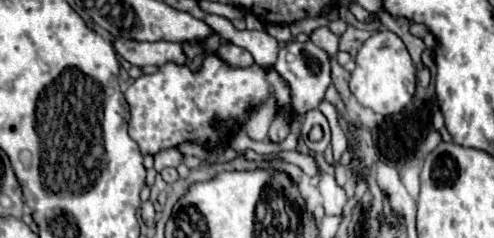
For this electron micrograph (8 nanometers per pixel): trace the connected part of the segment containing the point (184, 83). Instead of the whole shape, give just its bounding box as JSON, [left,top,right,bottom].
[124,42,292,156]

